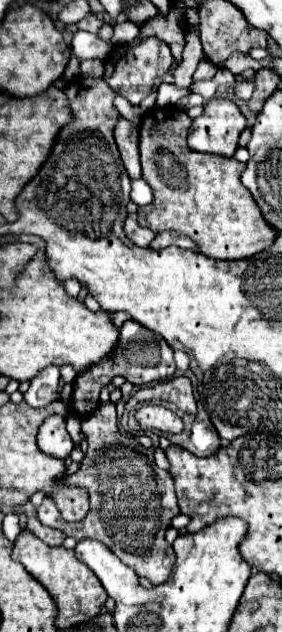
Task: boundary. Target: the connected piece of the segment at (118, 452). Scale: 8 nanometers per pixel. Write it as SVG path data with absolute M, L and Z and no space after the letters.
M111 401L97 407L97 411L93 411L93 415L81 423L81 429L89 449L81 461L79 471L67 477L67 481L69 485L87 487L91 509L83 521L65 523L53 499L45 497L37 509L37 517L45 527L59 529L75 541L97 539L105 543L139 577L147 577L153 585L165 583L175 565L175 553L165 541L165 531L171 519L179 515L171 473L151 463L155 447L145 449L129 435L119 433L115 405Z

